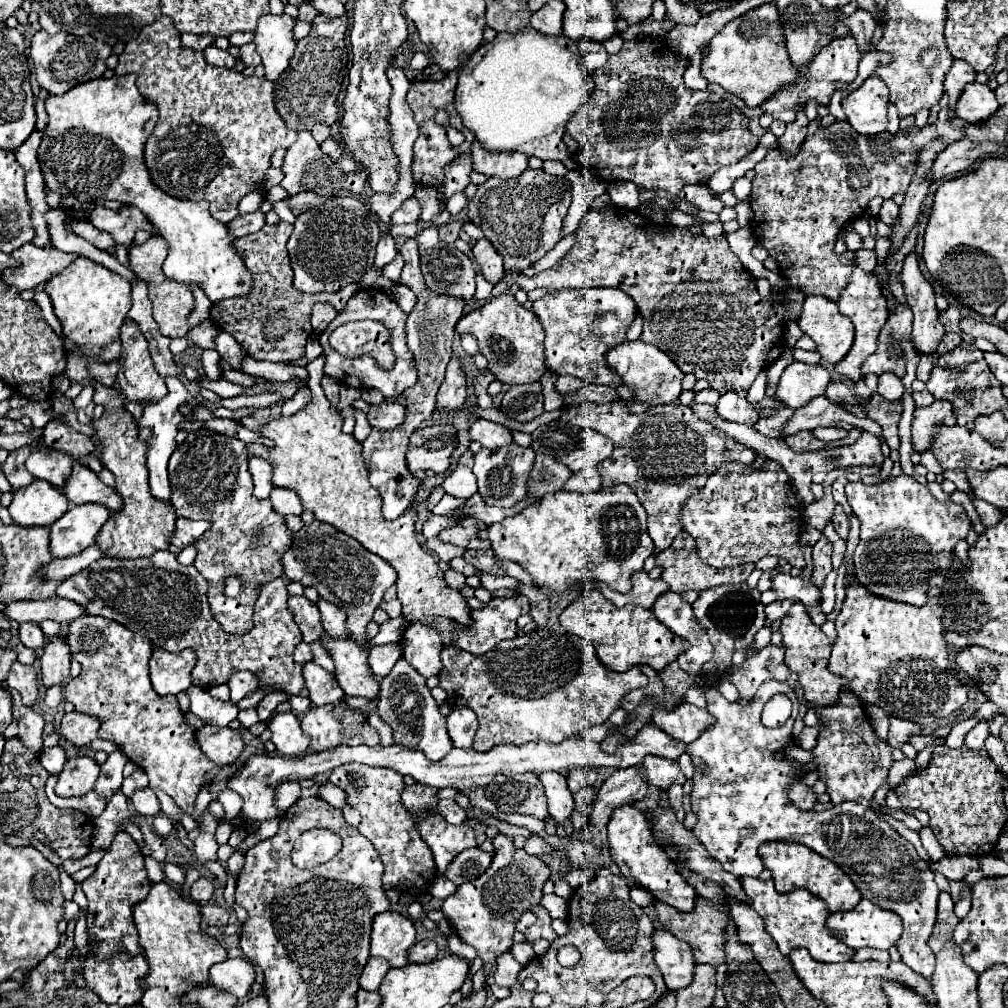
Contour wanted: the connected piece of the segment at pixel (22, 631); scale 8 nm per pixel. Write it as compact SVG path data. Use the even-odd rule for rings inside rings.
M25 622L19 626L19 638L27 648L41 648L43 646L43 632L37 624Z

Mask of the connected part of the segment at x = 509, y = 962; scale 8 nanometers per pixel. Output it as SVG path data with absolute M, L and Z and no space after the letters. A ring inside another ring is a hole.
M507 952L497 958L497 972L493 974L493 980L497 986L513 988L519 982L519 972L521 972L521 964L513 958L511 952Z

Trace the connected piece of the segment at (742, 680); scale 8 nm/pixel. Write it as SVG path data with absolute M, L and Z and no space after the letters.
M767 644L753 658L747 658L741 666L731 666L727 680L741 686L741 698L753 698L757 686L767 680L795 682L797 676L783 662L783 646Z

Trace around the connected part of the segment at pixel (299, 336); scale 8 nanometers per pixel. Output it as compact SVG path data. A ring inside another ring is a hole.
M279 222L275 226L265 224L259 232L237 238L233 246L241 256L243 264L253 276L253 290L245 298L227 298L211 306L211 320L217 322L225 332L229 332L241 348L255 360L267 362L291 362L305 354L305 342L309 338L309 316L315 302L337 302L337 310L357 292L353 284L339 292L319 292L303 294L293 288L293 270L287 256L287 238L293 232L293 224Z

